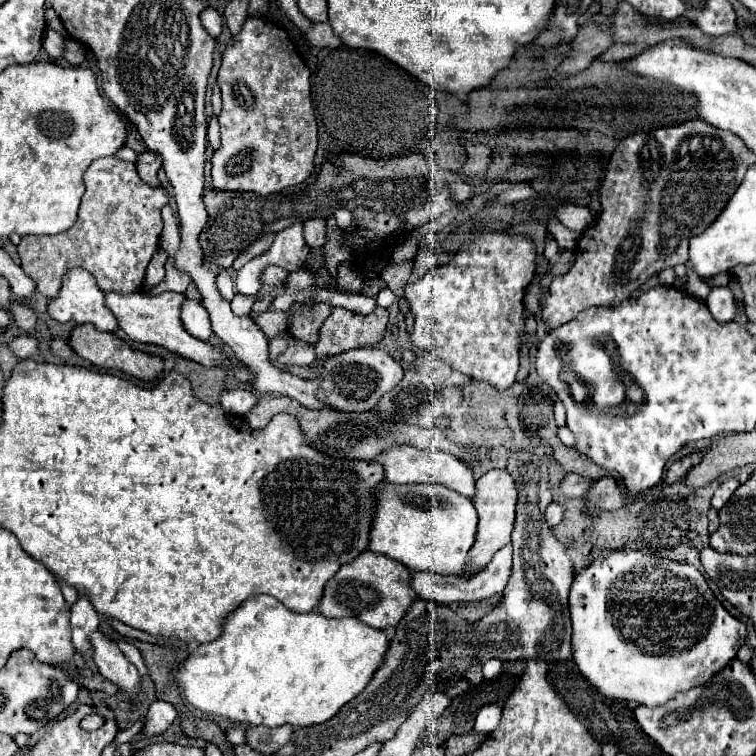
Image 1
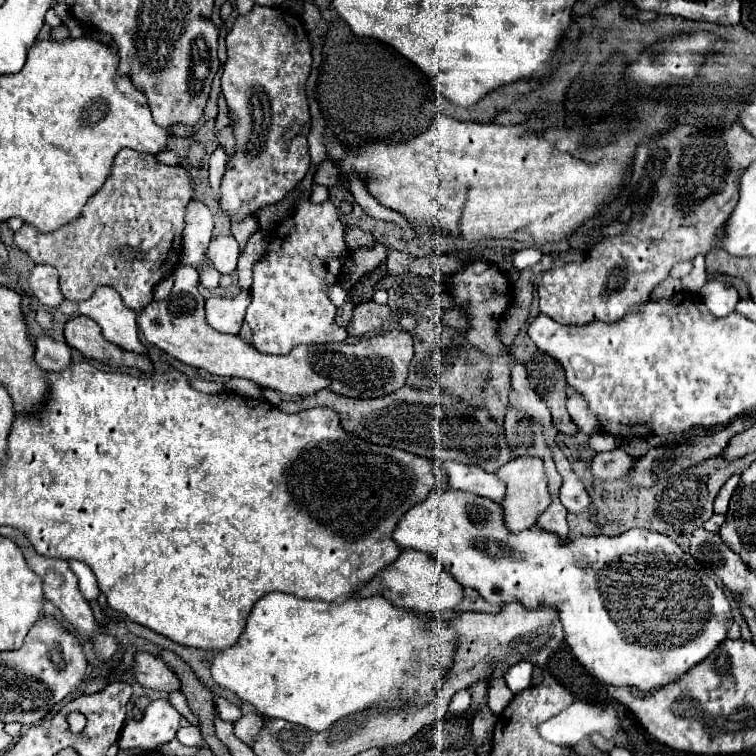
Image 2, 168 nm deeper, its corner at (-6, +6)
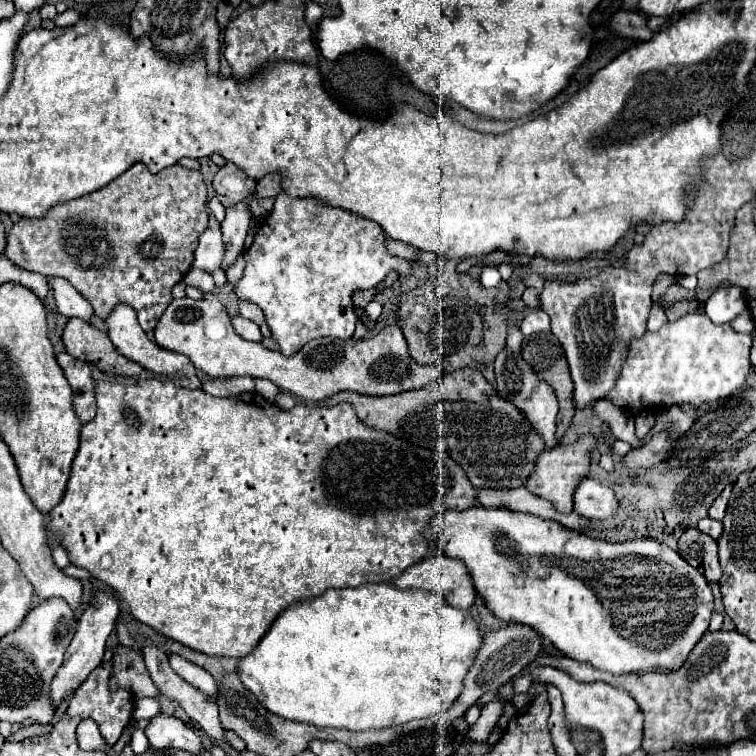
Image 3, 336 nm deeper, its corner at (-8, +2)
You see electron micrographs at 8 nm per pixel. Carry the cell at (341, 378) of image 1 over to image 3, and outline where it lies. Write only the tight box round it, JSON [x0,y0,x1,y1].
[153,297,443,403]

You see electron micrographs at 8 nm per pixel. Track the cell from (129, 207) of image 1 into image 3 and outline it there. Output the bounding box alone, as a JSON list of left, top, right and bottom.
[3,163,207,331]

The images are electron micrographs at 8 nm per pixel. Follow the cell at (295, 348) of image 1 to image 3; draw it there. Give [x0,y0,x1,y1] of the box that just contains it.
[235,193,411,357]

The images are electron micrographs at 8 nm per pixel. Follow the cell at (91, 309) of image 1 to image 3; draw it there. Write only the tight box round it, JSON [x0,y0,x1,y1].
[105,305,201,389]

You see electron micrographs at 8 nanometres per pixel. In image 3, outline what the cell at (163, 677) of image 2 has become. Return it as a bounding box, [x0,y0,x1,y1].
[143,647,227,743]

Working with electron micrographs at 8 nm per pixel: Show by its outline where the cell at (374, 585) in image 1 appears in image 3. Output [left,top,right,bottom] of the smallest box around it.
[393,553,475,611]

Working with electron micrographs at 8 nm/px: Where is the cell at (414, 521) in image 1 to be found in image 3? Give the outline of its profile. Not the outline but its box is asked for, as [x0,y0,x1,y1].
[421,505,715,675]

